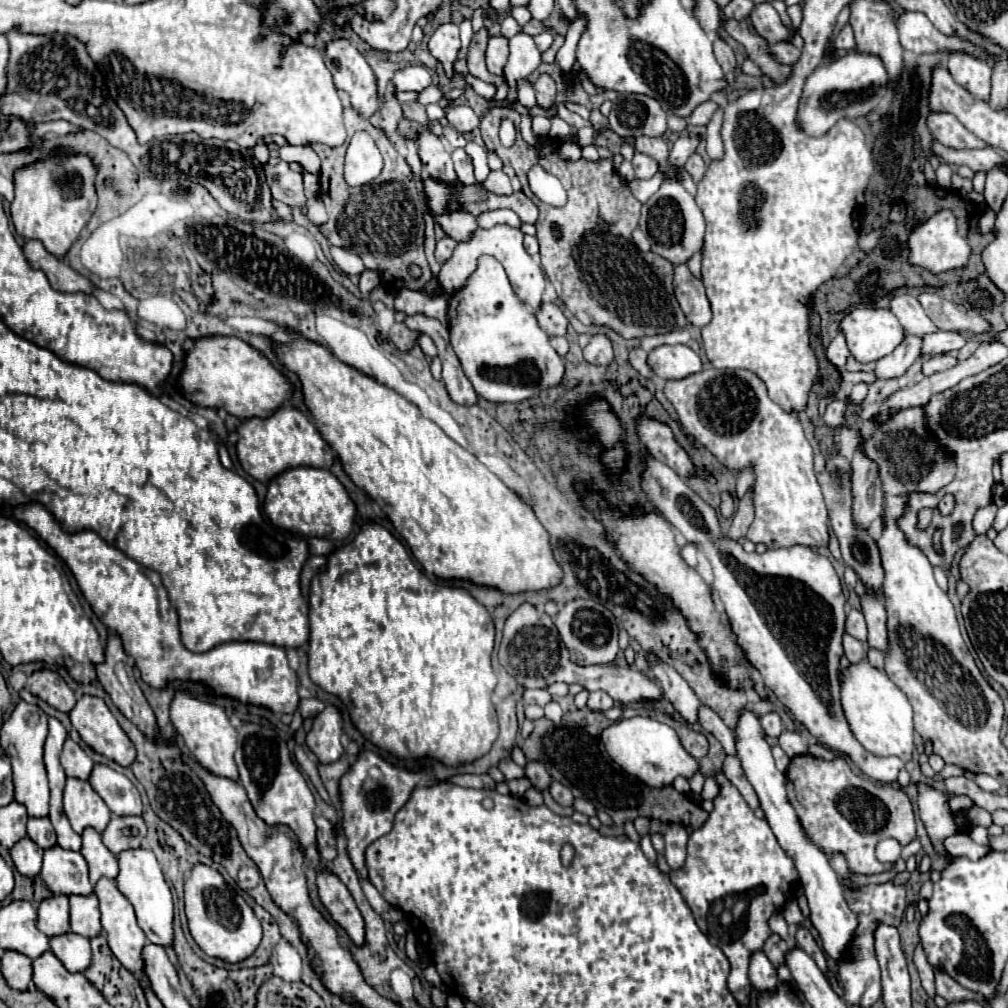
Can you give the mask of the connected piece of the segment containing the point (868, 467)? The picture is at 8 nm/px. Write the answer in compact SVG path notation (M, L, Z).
M859 448L851 460L851 494L853 522L859 530L867 530L883 512L883 492L879 488L879 476L875 476L875 464Z

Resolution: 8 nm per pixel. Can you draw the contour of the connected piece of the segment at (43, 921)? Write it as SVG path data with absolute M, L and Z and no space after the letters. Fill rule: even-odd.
M51 896L39 904L37 928L49 938L69 932L69 898Z

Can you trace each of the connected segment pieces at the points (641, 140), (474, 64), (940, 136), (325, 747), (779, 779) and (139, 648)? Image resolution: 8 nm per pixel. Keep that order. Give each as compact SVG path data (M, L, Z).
M635 136L633 138L633 146L637 152L649 154L659 162L659 168L669 172L667 180L675 180L677 178L677 170L669 170L667 168L667 156L669 156L669 146L665 140L661 138L651 138L651 136Z
M483 28L481 32L477 32L471 40L471 46L469 46L469 54L467 54L467 66L469 66L469 74L473 74L475 78L481 78L485 82L491 82L495 86L501 84L501 78L499 76L493 76L487 66L485 66L485 48L487 48L487 42L489 36L487 36L487 30Z
M933 112L927 120L927 126L943 146L953 148L953 150L985 148L987 146L973 132L969 132L963 124L959 124L959 120L955 120L955 116L951 116L951 114L935 114Z
M329 704L313 722L313 730L307 734L307 746L319 758L319 762L335 762L343 754L343 716L341 710Z
M741 710L739 718L737 718L737 726L735 726L735 746L737 746L737 758L741 762L741 768L747 776L747 780L751 782L753 790L757 792L759 798L759 806L765 812L765 820L769 822L773 834L777 836L781 848L793 858L795 868L799 872L799 880L805 888L805 896L809 900L809 908L811 908L811 922L817 928L821 940L823 940L823 948L825 952L833 958L833 960L841 960L847 956L847 944L851 942L851 932L855 932L857 928L857 920L855 914L847 908L847 902L843 898L839 880L835 870L831 868L827 856L823 854L823 850L807 836L807 832L803 830L803 826L799 824L799 818L795 816L795 808L791 806L787 792L785 792L785 774L781 770L777 770L775 760L771 756L771 746L765 740L759 716L751 710Z
M27 502L11 508L11 514L25 522L39 534L73 572L85 600L91 604L97 618L109 632L121 638L123 650L135 660L141 678L153 686L163 688L167 680L207 682L219 696L231 696L241 702L267 706L273 712L293 714L299 706L299 680L291 670L285 648L263 642L227 642L209 652L189 652L179 636L177 612L171 606L161 576L135 560L127 558L115 546L109 546L95 532L67 532L59 526L53 514L39 502Z

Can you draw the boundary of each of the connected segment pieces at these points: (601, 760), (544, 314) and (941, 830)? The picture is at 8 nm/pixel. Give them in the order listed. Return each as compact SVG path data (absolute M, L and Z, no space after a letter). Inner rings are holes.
M567 712L561 720L561 724L553 724L547 718L535 720L535 730L525 740L521 750L525 752L527 760L541 762L553 780L559 780L561 784L567 784L571 788L573 796L589 800L597 810L605 810L613 818L611 834L623 834L623 822L635 820L639 816L647 816L661 822L683 822L689 828L697 830L707 820L707 812L693 804L691 798L675 792L671 788L665 790L653 790L645 782L631 778L629 774L621 774L617 768L613 768L611 758L605 754L601 744L601 730L607 726L607 718L601 712ZM615 772L615 774L613 774ZM687 814L687 818L685 818Z
M543 304L543 308L537 312L537 320L549 336L563 336L569 324L557 304Z
M919 784L919 816L937 852L945 854L943 840L957 832L953 816L947 806L947 796L931 786Z

